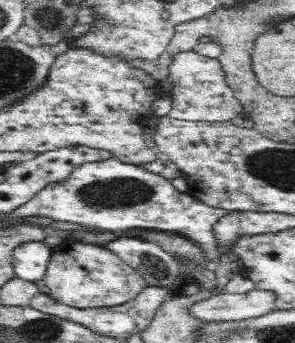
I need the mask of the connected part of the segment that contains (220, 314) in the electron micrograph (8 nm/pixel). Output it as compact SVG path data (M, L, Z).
M253 289L246 294L222 292L190 306L190 313L203 323L239 321L265 316L276 309L278 293L268 289Z

